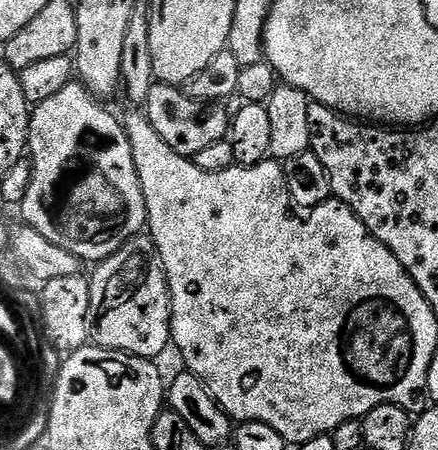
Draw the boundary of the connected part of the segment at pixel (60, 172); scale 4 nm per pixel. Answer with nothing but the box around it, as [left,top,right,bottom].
[19,80,148,264]

